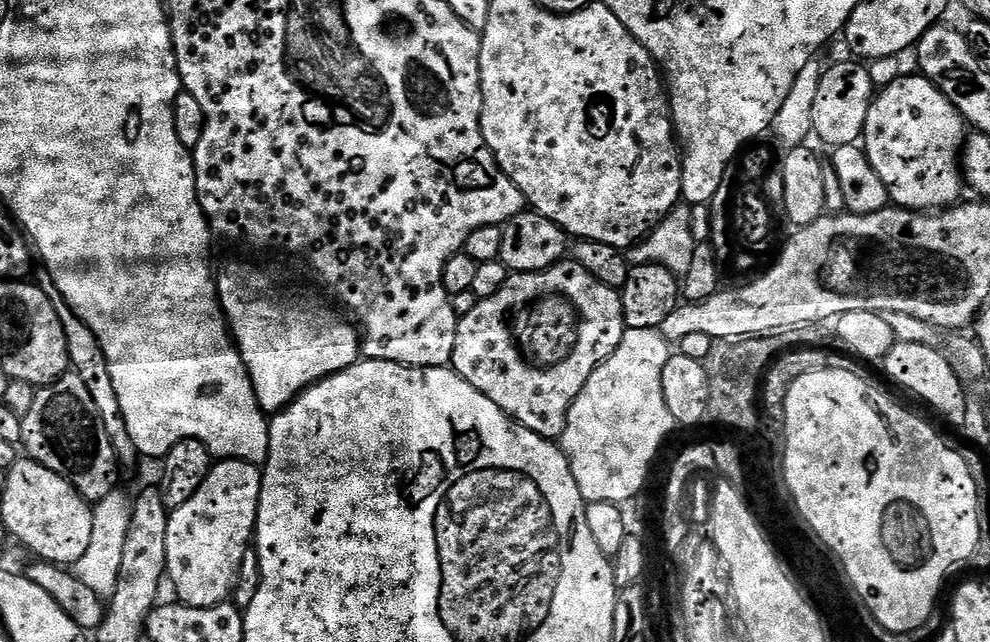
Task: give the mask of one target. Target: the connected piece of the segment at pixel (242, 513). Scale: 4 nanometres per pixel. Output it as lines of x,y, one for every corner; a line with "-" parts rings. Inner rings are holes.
221,460
213,463
206,482
198,486
198,494
194,494
190,502
182,502
182,506
171,509
166,530
166,576
170,584
172,580
175,599
179,603
209,608
225,603
233,595
236,579
240,577
242,558
254,540
261,490
262,472
257,465
241,460

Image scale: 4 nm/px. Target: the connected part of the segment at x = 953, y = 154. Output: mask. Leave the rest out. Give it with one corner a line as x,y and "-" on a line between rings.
902,74
872,97
862,137
874,174
882,178
889,201
912,212
943,210
961,203
966,185
958,167
958,153
966,139
960,112
923,74

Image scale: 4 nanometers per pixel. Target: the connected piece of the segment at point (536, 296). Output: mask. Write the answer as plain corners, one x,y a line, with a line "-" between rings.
571,258
541,272
517,272
509,275
502,290
485,300
477,300
470,314
459,317
452,351
453,372
474,390
486,394
494,406
544,440
559,441
566,430
568,411
582,386
606,358
618,350
625,334
624,311
620,292
594,278

